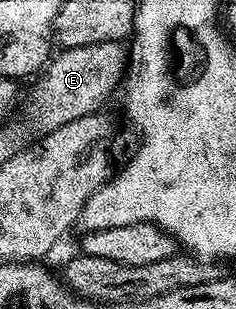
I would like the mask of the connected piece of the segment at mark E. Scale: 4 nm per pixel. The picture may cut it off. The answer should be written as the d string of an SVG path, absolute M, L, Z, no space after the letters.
M118 40L55 53L30 90L30 114L39 131L55 130L66 122L99 113L106 97L123 81L127 65L127 51Z

